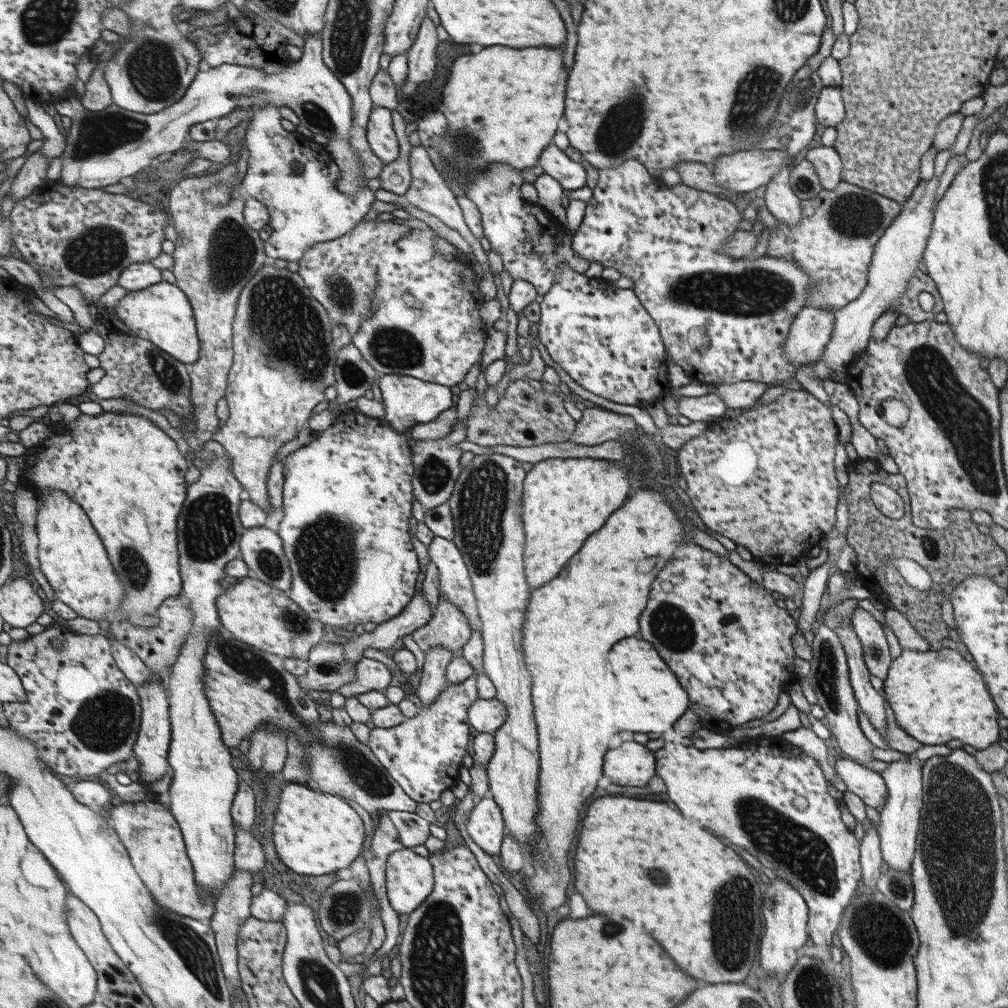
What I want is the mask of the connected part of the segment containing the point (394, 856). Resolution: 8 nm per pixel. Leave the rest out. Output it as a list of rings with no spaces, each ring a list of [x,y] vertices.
[[[410,848],[392,852],[385,873],[388,900],[398,914],[411,914],[432,894],[433,866],[428,857],[418,856]]]

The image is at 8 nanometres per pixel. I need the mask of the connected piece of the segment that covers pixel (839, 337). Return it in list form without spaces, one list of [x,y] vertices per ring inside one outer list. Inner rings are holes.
[[[940,178],[922,180],[922,184],[909,196],[909,201],[902,208],[902,214],[893,220],[881,240],[876,244],[874,259],[869,267],[868,287],[858,299],[836,310],[835,327],[832,336],[825,346],[822,356],[813,363],[819,381],[834,381],[834,375],[846,377],[846,370],[853,360],[864,351],[872,340],[874,322],[887,311],[901,296],[909,290],[910,279],[920,270],[924,260],[925,248],[934,220],[934,203],[936,189]]]

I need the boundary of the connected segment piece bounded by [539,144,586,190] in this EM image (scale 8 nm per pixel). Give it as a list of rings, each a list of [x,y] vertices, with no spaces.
[[[550,144],[542,152],[539,166],[544,169],[545,174],[560,182],[563,190],[578,190],[586,186],[584,168],[578,162],[570,160],[555,144]]]

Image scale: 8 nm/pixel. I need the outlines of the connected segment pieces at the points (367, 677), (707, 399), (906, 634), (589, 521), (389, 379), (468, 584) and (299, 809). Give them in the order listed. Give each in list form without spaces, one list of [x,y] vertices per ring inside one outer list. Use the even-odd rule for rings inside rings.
[[[363,657],[356,664],[356,668],[358,682],[355,678],[350,684],[346,684],[346,686],[335,691],[335,693],[339,693],[344,696],[344,698],[350,699],[351,697],[356,697],[358,692],[385,692],[388,686],[390,686],[392,674],[390,674],[390,670],[388,670],[382,662],[376,662],[376,660],[370,660],[370,658]]]
[[[710,392],[701,397],[685,396],[676,401],[678,414],[693,422],[716,421],[718,418],[725,418],[726,410],[728,410],[724,399]]]
[[[885,609],[886,623],[898,638],[902,649],[927,652],[930,644],[916,632],[907,619],[908,616],[896,609]]]
[[[551,458],[532,467],[522,495],[522,500],[526,500],[526,512],[522,514],[526,530],[524,568],[532,589],[544,586],[560,574],[588,536],[600,530],[614,510],[624,504],[628,492],[628,472],[622,465],[604,458]]]
[[[380,375],[379,387],[386,409],[384,422],[397,429],[399,433],[408,433],[412,428],[417,427],[418,423],[434,421],[434,418],[448,411],[448,408],[457,403],[449,386],[434,384],[413,376]]]
[[[435,536],[429,544],[429,560],[437,567],[439,572],[439,594],[444,600],[451,602],[456,608],[460,608],[462,612],[469,618],[471,629],[480,632],[479,608],[477,607],[477,598],[474,594],[474,587],[468,567],[464,562],[462,553],[458,550],[456,543],[452,540],[446,540]]]
[[[289,783],[282,787],[274,824],[274,842],[283,863],[295,872],[334,877],[336,872],[350,868],[358,858],[364,838],[364,822],[344,797],[314,789],[308,784]]]

